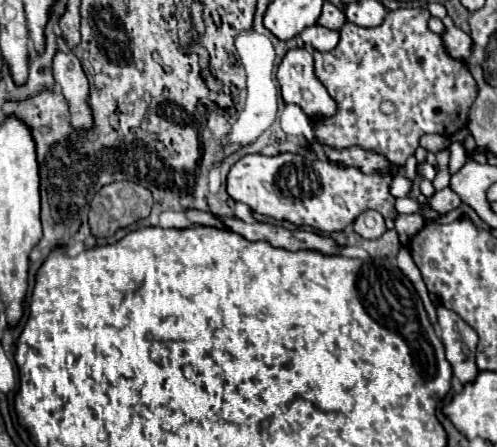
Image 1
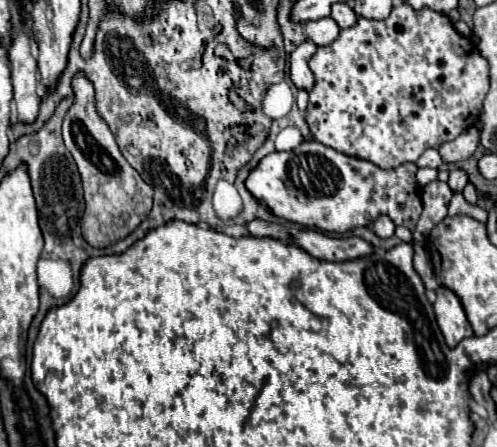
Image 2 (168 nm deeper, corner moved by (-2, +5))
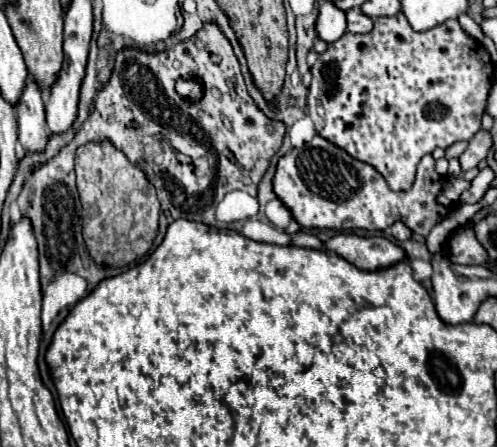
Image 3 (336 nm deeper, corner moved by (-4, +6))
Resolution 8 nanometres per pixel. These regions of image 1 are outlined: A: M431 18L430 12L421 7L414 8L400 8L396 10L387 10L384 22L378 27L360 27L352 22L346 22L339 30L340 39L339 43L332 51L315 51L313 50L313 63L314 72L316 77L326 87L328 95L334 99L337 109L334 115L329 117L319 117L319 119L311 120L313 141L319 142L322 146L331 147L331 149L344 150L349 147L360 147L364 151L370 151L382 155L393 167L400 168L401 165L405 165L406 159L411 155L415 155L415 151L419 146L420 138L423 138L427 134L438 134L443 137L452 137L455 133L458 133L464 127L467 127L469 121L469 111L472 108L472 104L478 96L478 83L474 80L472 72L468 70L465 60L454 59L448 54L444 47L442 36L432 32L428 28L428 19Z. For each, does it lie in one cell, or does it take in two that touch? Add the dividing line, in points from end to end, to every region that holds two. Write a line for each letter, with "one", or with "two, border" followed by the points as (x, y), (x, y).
A: one

